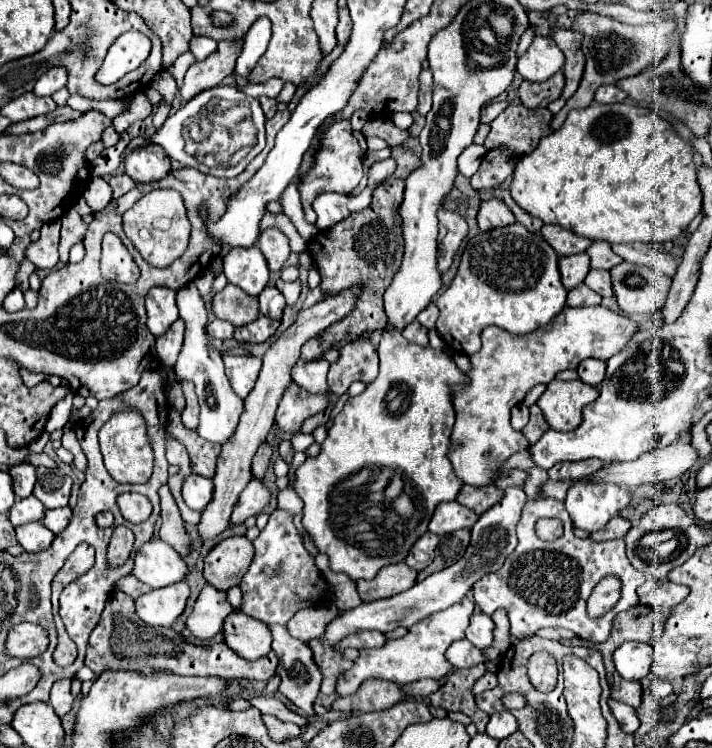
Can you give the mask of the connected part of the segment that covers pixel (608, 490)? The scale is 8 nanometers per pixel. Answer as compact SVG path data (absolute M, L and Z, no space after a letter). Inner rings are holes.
M577 483L571 487L565 499L565 507L573 519L573 525L589 533L599 531L629 505L629 493L623 487L609 483Z

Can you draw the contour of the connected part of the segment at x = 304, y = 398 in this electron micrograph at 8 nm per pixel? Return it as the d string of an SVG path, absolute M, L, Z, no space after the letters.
M291 383L279 403L275 423L287 433L297 433L301 423L307 417L323 411L327 403L327 395L309 395L305 389L299 389L295 383Z

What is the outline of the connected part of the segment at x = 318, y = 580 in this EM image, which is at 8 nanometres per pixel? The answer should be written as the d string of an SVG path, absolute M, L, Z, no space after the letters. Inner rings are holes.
M275 509L269 517L269 523L253 541L255 557L249 571L241 581L243 605L241 611L249 617L255 617L267 625L287 625L287 621L301 609L317 605L317 597L327 593L327 583L319 569L313 563L313 557L301 543L301 537L293 525L293 515L281 509Z

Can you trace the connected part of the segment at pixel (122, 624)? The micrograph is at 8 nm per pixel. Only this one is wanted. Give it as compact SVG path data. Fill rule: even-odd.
M113 591L109 601L105 603L105 609L101 613L99 625L93 629L89 637L87 657L85 665L95 673L101 675L105 669L113 671L141 671L141 673L153 673L153 671L167 671L175 675L215 675L223 679L269 679L275 675L277 657L271 651L267 657L257 661L247 661L239 657L227 643L213 643L213 645L193 645L183 639L183 635L175 633L167 627L149 627L145 625L137 613L135 613L135 601L123 593Z

